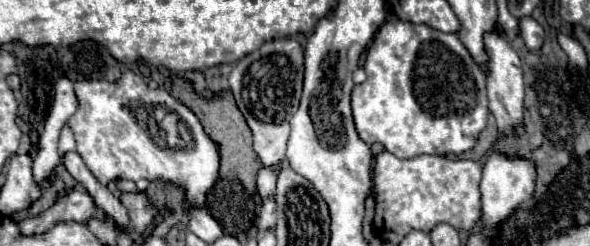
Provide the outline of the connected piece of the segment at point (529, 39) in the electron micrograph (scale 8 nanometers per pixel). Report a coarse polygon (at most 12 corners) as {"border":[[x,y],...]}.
{"border":[[530,16],[520,20],[520,36],[528,50],[544,42],[542,26]]}

